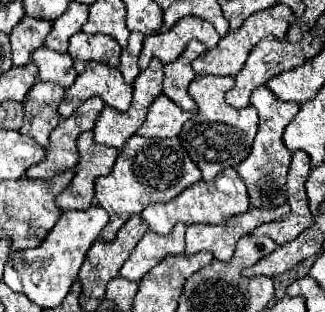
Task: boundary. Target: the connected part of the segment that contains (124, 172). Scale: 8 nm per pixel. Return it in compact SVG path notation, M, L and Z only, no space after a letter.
M134 134L120 150L112 172L96 180L96 202L110 216L110 222L102 230L102 238L112 242L132 214L140 214L148 204L176 198L186 186L192 186L200 178L202 174L198 166L190 160L178 138L144 138Z

